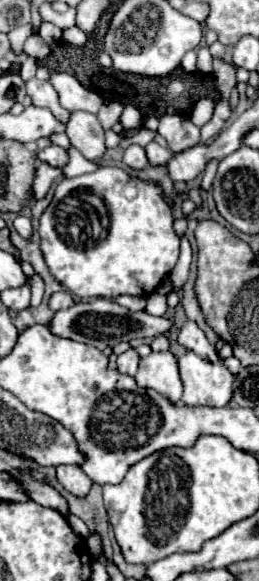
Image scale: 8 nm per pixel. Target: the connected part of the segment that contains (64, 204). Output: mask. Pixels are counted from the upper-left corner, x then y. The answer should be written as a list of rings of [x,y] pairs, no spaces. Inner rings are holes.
[[[101,166],[91,174],[63,178],[39,224],[43,258],[53,278],[81,298],[117,298],[121,294],[149,296],[173,270],[179,258],[179,236],[173,230],[171,208],[161,198],[157,182],[131,178],[121,168]]]

